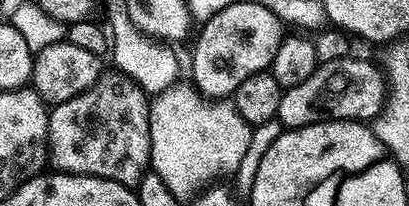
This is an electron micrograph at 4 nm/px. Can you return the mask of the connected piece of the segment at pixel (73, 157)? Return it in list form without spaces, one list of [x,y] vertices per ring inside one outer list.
[[[115,76],[111,82],[101,81],[95,83],[90,89],[85,90],[84,93],[78,94],[72,100],[67,102],[59,102],[50,110],[50,153],[48,155],[49,161],[54,162],[59,171],[64,174],[87,174],[93,178],[103,178],[104,180],[112,180],[119,182],[122,186],[129,186],[131,188],[137,187],[138,182],[142,179],[142,175],[147,173],[150,165],[150,105],[151,99],[143,92],[135,82],[131,82],[125,76]]]

